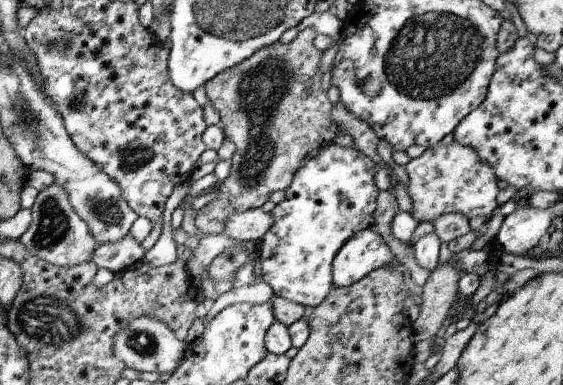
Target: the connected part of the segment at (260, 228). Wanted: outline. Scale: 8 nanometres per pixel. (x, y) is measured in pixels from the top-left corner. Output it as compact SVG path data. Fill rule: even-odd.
M257 207L229 215L223 234L243 243L249 240L261 241L273 223L271 212L265 212L261 207Z

